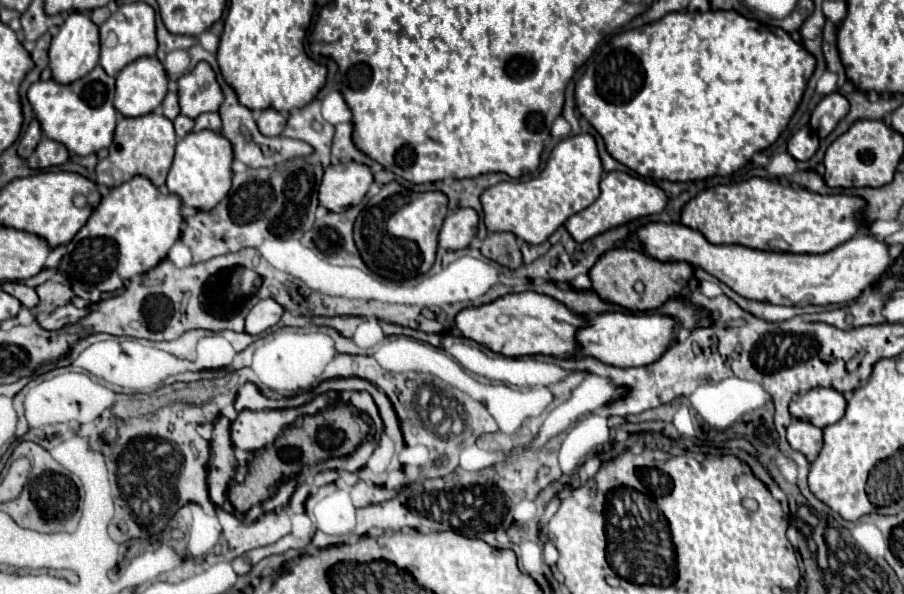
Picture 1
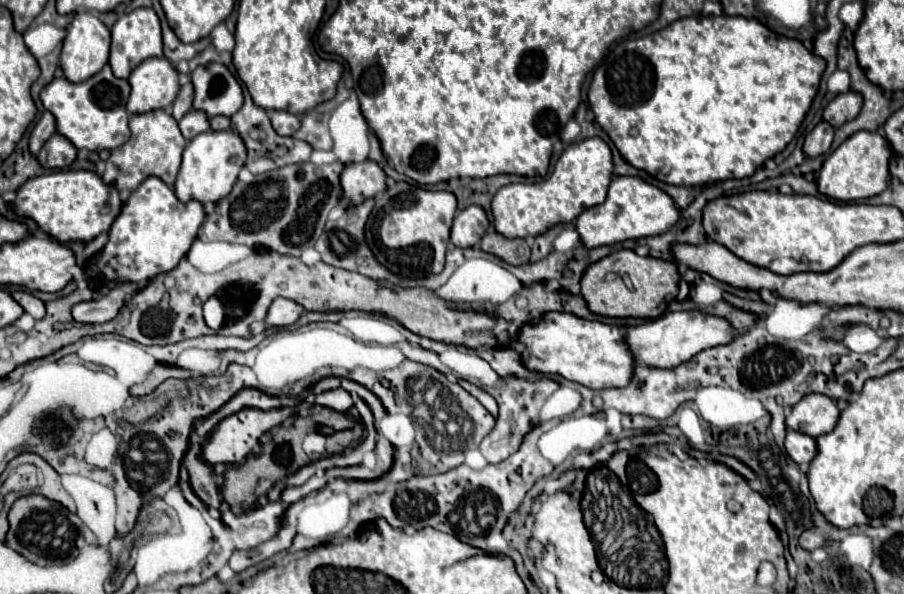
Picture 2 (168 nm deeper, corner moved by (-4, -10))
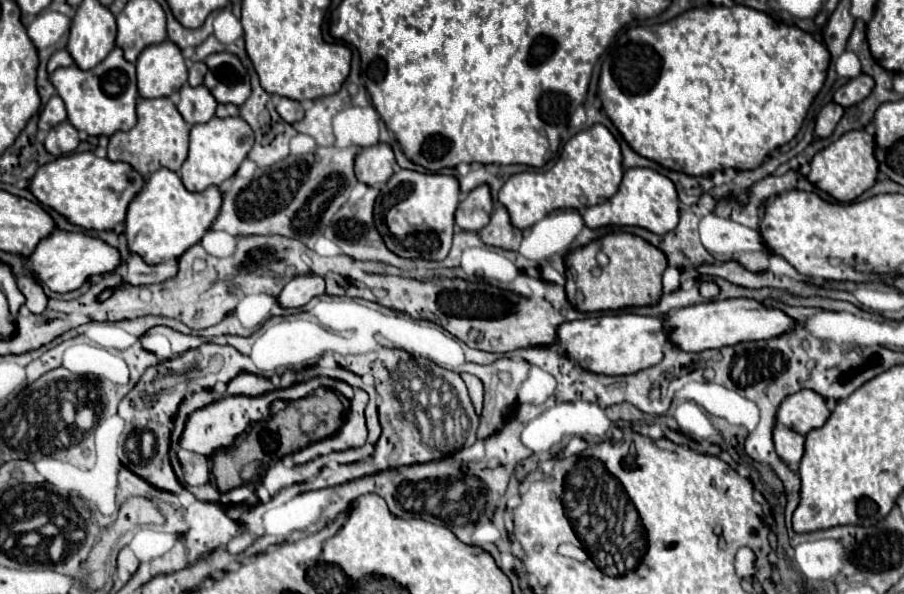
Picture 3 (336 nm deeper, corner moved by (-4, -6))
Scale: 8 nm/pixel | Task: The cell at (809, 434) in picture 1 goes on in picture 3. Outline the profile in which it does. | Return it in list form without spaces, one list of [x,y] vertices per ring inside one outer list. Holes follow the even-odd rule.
[[[777,426],[773,430],[773,442],[775,442],[775,450],[777,454],[789,464],[791,470],[799,470],[799,458],[803,458],[803,446],[805,446],[805,436],[801,436],[799,432],[785,428],[785,426]]]

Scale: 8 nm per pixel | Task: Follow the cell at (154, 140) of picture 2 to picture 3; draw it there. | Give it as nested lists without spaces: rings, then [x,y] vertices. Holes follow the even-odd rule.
[[[169,98],[145,100],[137,102],[137,124],[129,132],[117,132],[109,138],[107,158],[111,162],[127,162],[135,172],[149,176],[159,168],[167,168],[177,172],[187,158],[187,142],[189,142],[189,124],[181,118],[177,108]]]

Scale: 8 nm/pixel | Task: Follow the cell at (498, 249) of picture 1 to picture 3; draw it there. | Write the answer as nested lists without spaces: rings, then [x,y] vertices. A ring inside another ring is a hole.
[[[499,206],[491,214],[491,222],[481,230],[481,240],[487,246],[495,246],[495,248],[503,248],[503,250],[519,250],[523,234],[521,234],[521,230],[511,226],[507,210],[503,206]]]

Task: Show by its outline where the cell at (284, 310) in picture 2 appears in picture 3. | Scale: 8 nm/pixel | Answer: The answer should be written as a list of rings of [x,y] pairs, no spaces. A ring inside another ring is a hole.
[[[297,276],[285,284],[277,302],[281,308],[303,308],[311,298],[321,296],[325,292],[325,280],[319,276]]]

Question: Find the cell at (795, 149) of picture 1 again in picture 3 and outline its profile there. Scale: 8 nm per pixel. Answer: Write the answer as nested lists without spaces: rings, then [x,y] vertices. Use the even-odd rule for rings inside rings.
[[[827,104],[821,108],[819,116],[817,116],[817,122],[815,122],[815,136],[817,138],[829,138],[831,132],[835,130],[837,122],[841,120],[843,116],[843,108],[839,104]]]

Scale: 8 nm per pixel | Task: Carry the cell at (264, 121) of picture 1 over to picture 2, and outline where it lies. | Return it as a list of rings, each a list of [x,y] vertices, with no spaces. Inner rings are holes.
[[[273,110],[269,116],[271,116],[271,122],[275,126],[275,132],[283,134],[283,136],[293,136],[301,126],[299,116],[285,112],[285,110]]]

